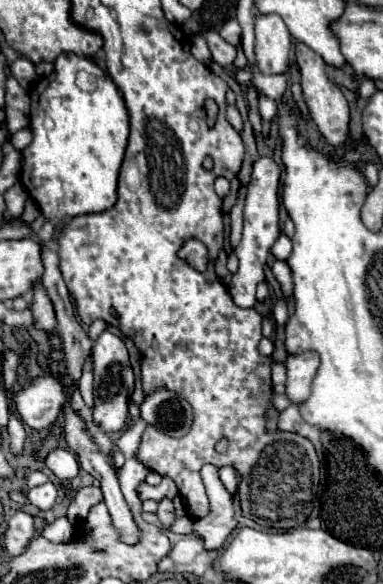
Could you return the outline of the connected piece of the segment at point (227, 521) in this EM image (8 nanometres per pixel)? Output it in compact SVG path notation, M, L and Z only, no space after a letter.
M214 465L202 467L202 481L210 497L210 513L194 521L194 533L204 541L206 551L214 551L224 545L224 541L236 527L232 495L224 489Z

